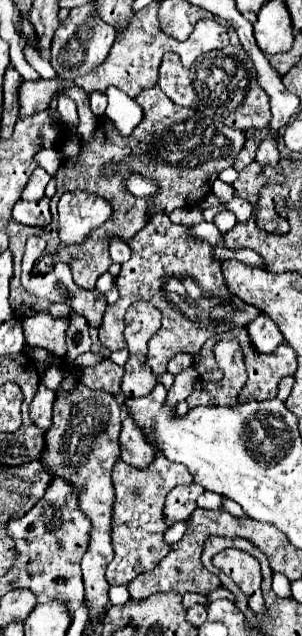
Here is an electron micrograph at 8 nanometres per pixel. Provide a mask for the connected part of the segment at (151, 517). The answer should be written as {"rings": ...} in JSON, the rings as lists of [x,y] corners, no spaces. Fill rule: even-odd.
{"rings":[[[156,453],[156,461],[152,461],[148,469],[132,469],[132,465],[124,463],[122,459],[116,461],[112,469],[112,485],[116,491],[112,509],[112,545],[116,555],[106,571],[110,585],[128,585],[140,573],[152,571],[164,553],[170,551],[170,545],[164,541],[164,531],[168,525],[164,523],[162,507],[170,489],[188,483],[192,483],[188,469],[180,463],[168,461],[164,453]]]}

